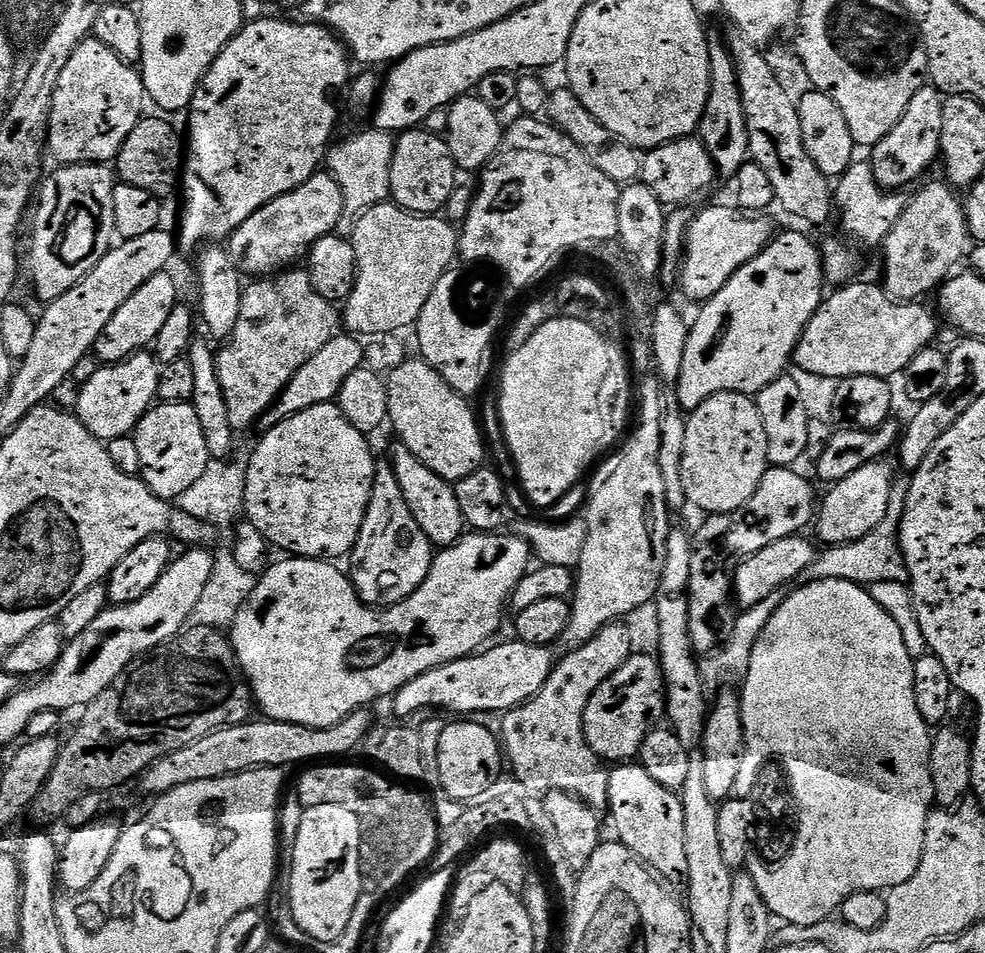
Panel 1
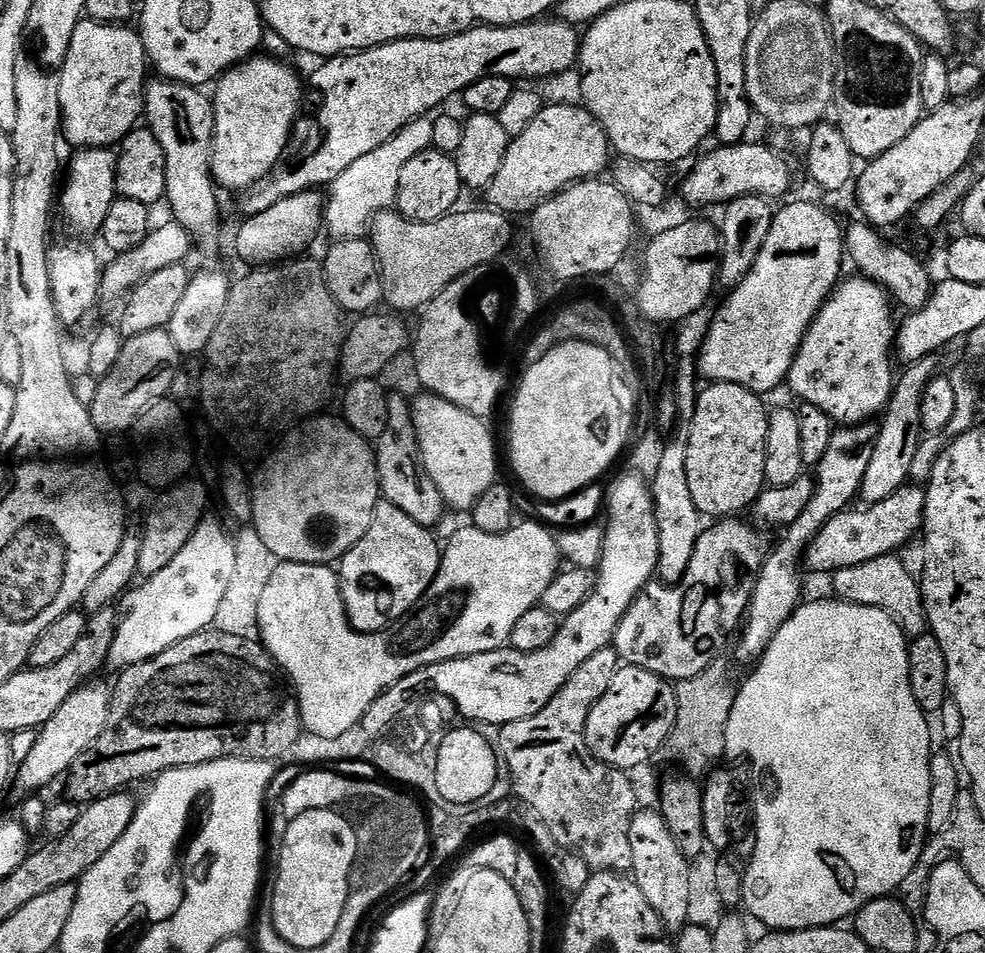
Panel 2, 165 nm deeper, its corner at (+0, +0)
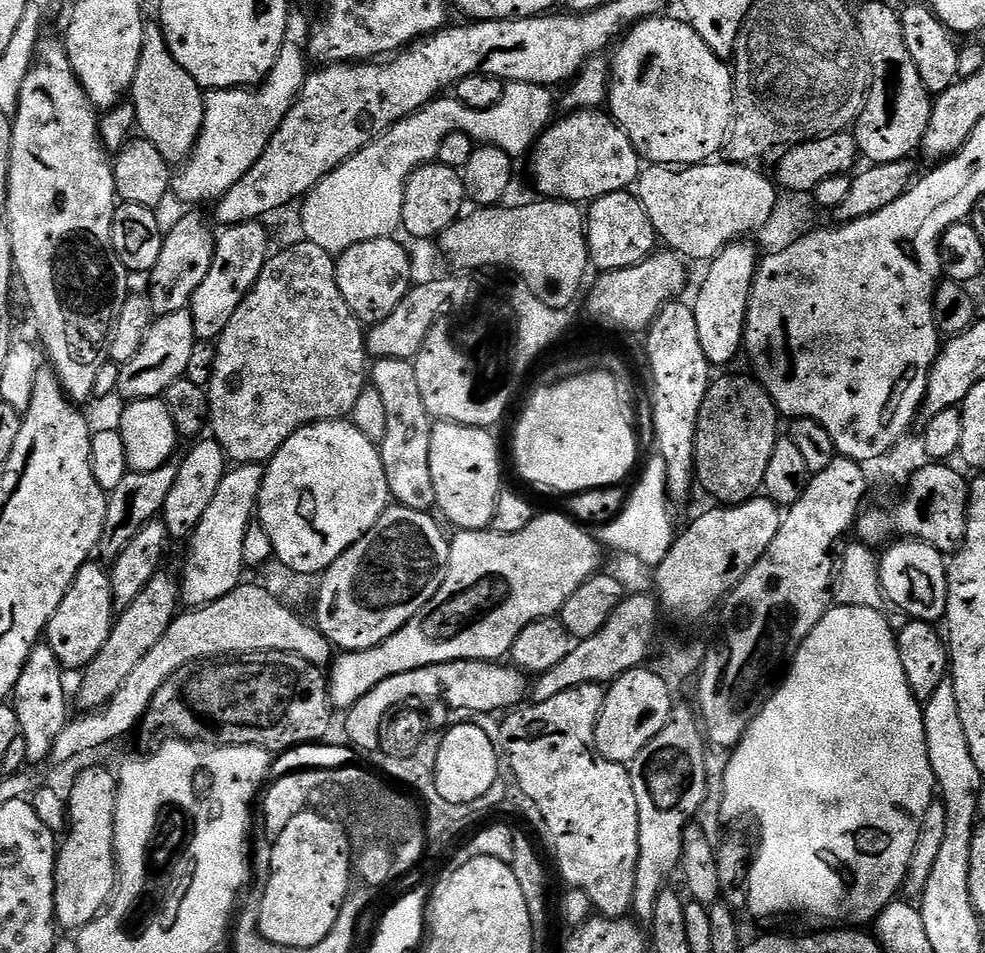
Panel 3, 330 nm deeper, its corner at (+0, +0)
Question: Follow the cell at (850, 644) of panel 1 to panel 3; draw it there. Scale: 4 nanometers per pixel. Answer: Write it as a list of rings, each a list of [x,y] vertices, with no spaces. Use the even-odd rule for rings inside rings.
[[[832,606],[822,618],[822,622],[818,622],[818,626],[814,626],[814,630],[806,638],[806,642],[802,642],[802,646],[798,650],[798,654],[792,659],[792,666],[788,669],[786,675],[781,679],[780,688],[766,702],[766,706],[758,714],[758,718],[754,718],[754,722],[746,730],[746,734],[741,738],[739,744],[731,749],[728,765],[725,774],[725,797],[722,800],[721,818],[724,822],[730,820],[740,820],[744,816],[744,812],[757,812],[760,815],[760,852],[755,853],[752,861],[752,869],[748,875],[748,889],[750,890],[750,898],[748,899],[747,911],[753,912],[760,920],[772,920],[775,916],[813,916],[816,920],[829,920],[832,926],[864,926],[867,922],[875,921],[876,915],[897,899],[898,893],[903,889],[904,879],[906,878],[906,870],[910,866],[910,858],[914,854],[914,842],[918,842],[918,834],[922,830],[922,818],[926,818],[926,810],[930,810],[930,806],[934,803],[934,797],[937,795],[938,789],[936,779],[934,778],[934,770],[930,770],[930,754],[926,750],[926,730],[924,729],[924,709],[921,701],[916,700],[912,696],[910,690],[910,682],[906,682],[906,670],[902,670],[902,658],[898,658],[898,646],[896,645],[896,633],[892,631],[891,626],[886,622],[886,618],[878,610],[870,610],[862,606]]]

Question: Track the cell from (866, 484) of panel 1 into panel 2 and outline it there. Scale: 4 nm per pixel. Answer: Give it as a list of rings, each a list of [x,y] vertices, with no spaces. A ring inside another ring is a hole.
[[[939,355],[927,356],[921,360],[909,363],[908,368],[897,379],[892,397],[882,416],[880,433],[874,446],[874,458],[870,458],[870,467],[866,469],[864,485],[860,488],[859,499],[865,505],[877,504],[899,488],[909,483],[914,454],[922,439],[922,394],[928,383],[941,371]]]

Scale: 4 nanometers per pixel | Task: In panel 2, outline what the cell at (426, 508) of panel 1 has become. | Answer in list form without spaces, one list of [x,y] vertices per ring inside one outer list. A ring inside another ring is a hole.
[[[393,391],[389,395],[388,405],[390,419],[386,422],[386,434],[382,434],[374,444],[381,497],[387,503],[398,506],[398,510],[410,514],[410,518],[414,518],[414,522],[424,528],[435,529],[436,523],[443,518],[444,512],[446,513],[446,505],[442,494],[438,494],[438,486],[434,486],[434,478],[426,474],[426,462],[422,462],[422,450],[414,428],[409,397]]]

